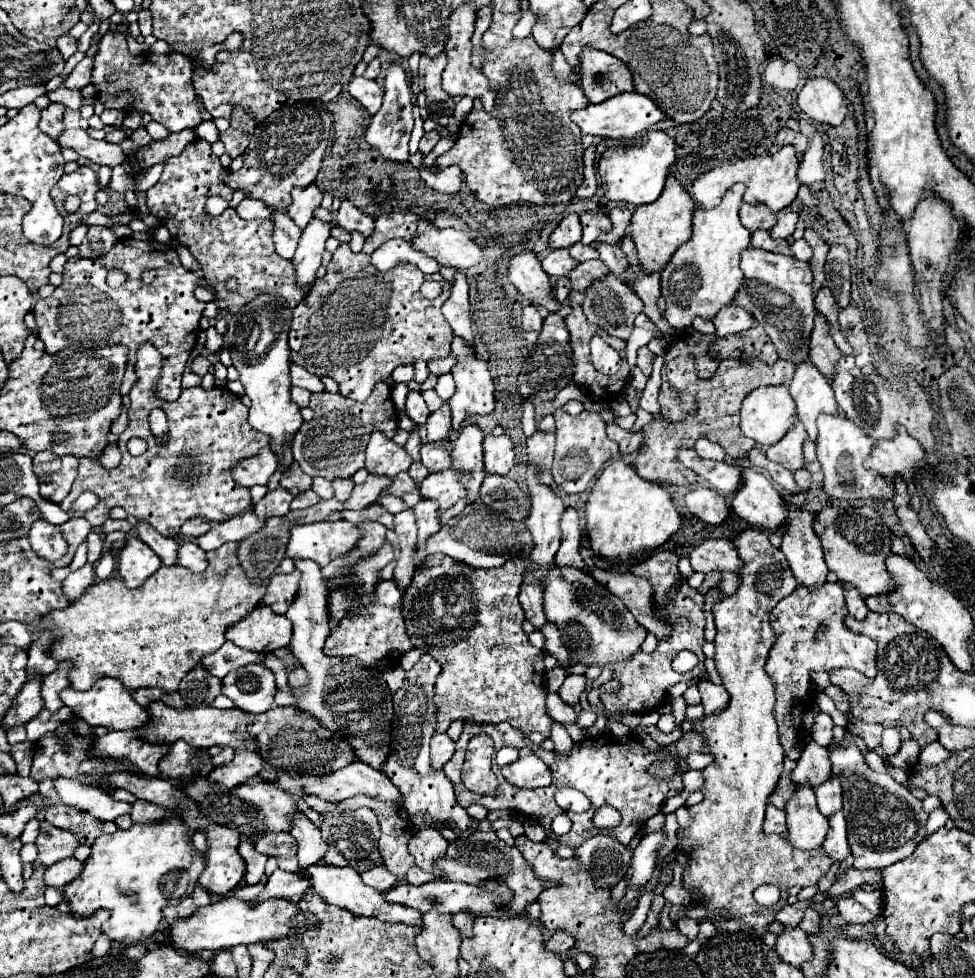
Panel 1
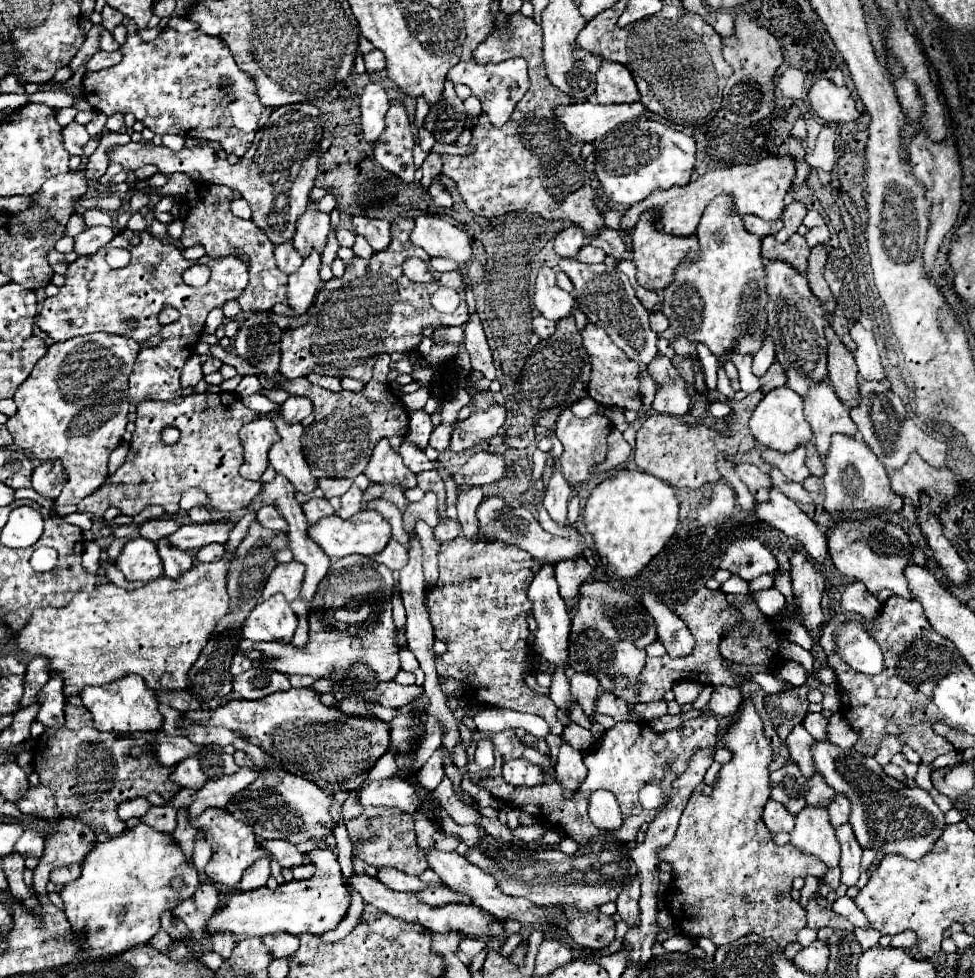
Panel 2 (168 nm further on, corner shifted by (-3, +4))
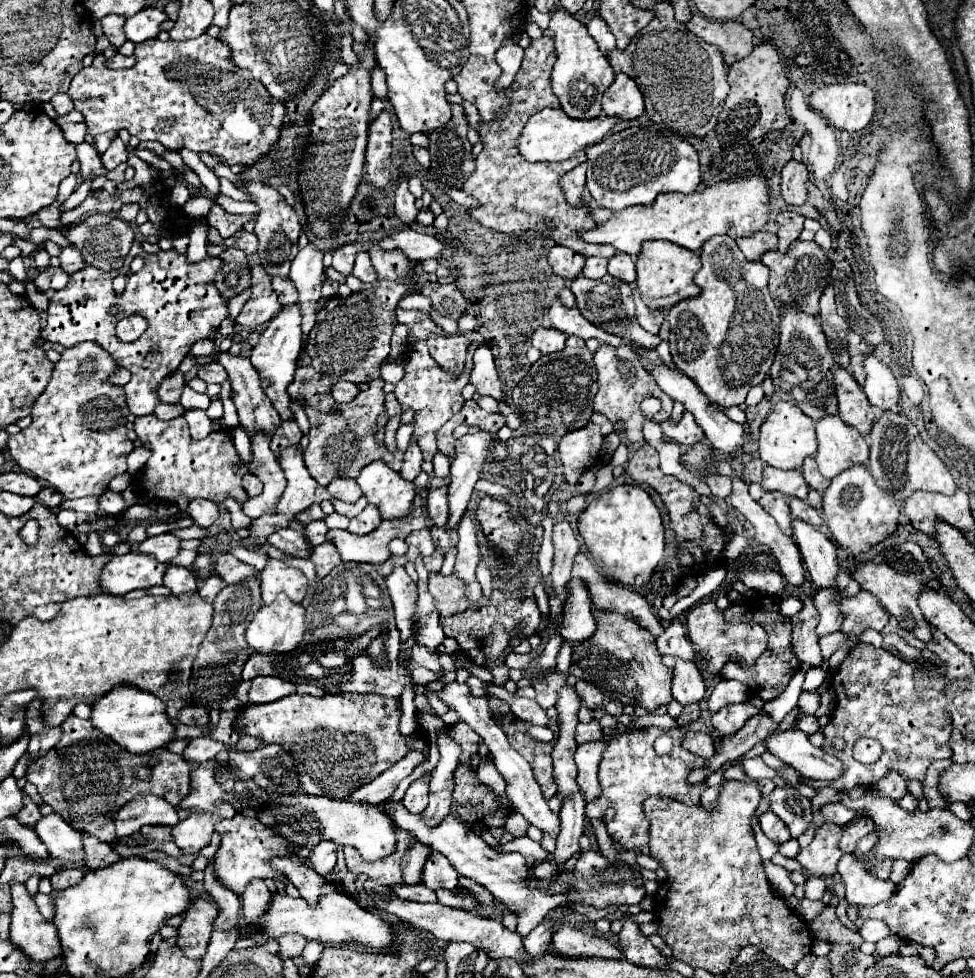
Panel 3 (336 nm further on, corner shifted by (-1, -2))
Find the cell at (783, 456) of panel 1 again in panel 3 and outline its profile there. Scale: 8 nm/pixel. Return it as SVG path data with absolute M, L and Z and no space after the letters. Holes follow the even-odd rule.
M776 467L764 469L762 487L764 487L764 491L780 491L788 497L798 497L798 499L806 499L808 491L810 491L810 487L806 485L800 471L782 471Z

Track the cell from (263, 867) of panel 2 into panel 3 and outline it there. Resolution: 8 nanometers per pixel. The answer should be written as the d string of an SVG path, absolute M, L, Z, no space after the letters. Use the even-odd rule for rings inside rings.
M254 879L246 891L242 893L242 915L250 927L256 927L260 923L260 917L268 911L268 905L272 903L272 893L268 891L266 883L262 879Z

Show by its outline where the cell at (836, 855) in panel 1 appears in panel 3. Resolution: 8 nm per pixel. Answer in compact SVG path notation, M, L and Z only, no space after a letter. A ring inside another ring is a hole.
M850 853L840 857L838 873L846 883L846 901L854 907L878 905L882 901L888 901L896 891L894 883L882 881L864 871L864 867L860 867L860 861L856 861L856 857Z

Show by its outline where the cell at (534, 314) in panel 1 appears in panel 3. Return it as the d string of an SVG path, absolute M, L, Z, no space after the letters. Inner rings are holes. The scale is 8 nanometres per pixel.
M538 327L536 333L532 335L532 347L536 347L542 355L558 353L564 349L564 345L566 345L566 335L550 327Z

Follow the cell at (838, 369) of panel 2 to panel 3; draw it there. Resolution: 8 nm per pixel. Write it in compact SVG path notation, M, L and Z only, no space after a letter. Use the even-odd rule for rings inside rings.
M836 369L834 373L834 383L836 383L836 397L838 397L838 417L858 429L862 435L868 435L872 431L872 425L876 423L876 411L872 411L872 405L868 403L862 387L858 381L850 375L846 369Z

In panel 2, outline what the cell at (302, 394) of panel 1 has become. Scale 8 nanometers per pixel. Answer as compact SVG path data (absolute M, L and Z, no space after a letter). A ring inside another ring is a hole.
M290 395L282 403L282 417L286 417L286 421L302 421L310 413L312 413L312 403L310 403L308 397Z

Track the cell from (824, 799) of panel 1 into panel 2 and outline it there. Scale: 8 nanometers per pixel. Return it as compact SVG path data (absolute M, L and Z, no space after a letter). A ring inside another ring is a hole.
M838 793L832 803L828 805L828 813L830 813L830 823L832 827L838 827L842 823L848 823L848 813L850 813L850 801Z

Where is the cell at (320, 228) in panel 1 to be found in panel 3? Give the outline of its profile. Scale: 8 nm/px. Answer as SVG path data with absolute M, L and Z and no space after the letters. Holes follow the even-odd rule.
M298 305L286 307L282 309L274 319L268 321L266 331L260 335L260 341L254 345L250 361L254 365L254 369L260 375L262 381L262 389L266 393L266 397L272 401L274 409L280 413L282 421L294 419L294 413L290 409L290 395L286 393L288 385L294 381L294 371L296 371L296 359L300 355L302 349L302 331L300 331L300 309Z

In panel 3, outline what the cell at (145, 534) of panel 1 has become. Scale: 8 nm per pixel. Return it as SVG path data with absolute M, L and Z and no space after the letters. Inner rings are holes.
M168 567L166 575L164 575L164 585L174 593L174 595L182 595L182 593L196 593L198 585L196 585L196 577L190 569L186 567Z

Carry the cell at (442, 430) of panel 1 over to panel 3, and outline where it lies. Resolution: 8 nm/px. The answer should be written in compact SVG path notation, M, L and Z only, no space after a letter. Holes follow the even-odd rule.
M438 453L434 459L434 475L436 477L448 477L450 475L450 459L444 453Z

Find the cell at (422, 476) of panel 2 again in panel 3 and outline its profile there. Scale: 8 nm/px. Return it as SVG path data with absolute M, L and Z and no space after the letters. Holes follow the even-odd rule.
M432 529L432 539L436 543L436 549L442 549L442 555L450 553L456 545L458 545L458 535L456 531L448 531L448 529Z

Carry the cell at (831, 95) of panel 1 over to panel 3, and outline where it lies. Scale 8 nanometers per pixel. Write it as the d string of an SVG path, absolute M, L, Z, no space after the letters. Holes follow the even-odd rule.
M860 83L826 85L810 95L810 105L834 127L862 131L874 115L874 91Z

